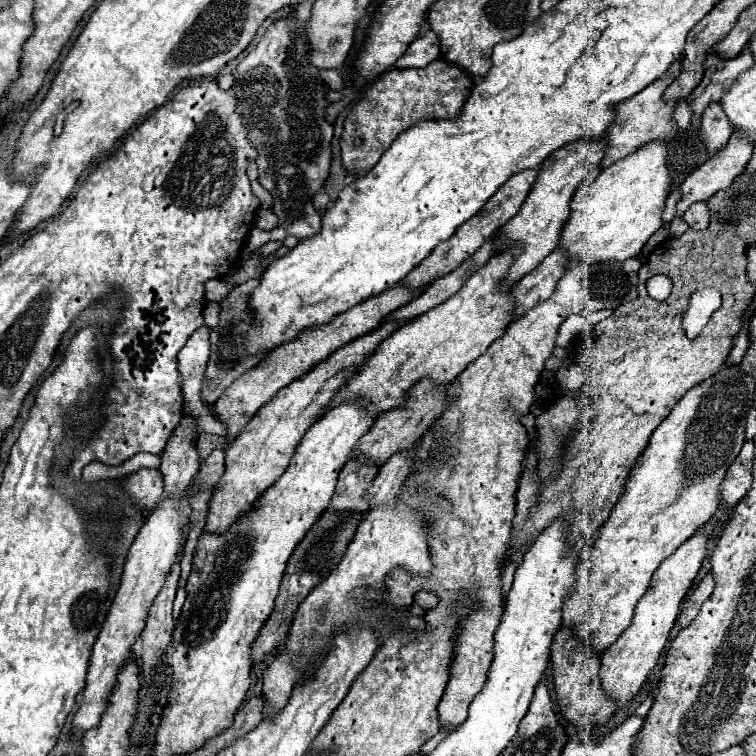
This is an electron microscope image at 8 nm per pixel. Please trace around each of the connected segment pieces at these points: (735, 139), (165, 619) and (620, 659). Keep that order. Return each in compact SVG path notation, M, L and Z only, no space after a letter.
M732 135L724 149L716 151L716 155L712 155L704 165L700 165L696 171L692 171L686 177L686 181L680 185L682 201L678 203L678 215L682 215L692 203L708 201L716 191L728 189L736 181L736 175L744 173L744 167L752 159L752 149L754 149L754 143L748 143L748 139L744 139L744 135Z
M176 563L172 567L170 575L166 577L162 591L154 599L150 613L148 613L146 627L142 631L142 649L144 649L142 651L142 667L144 667L146 679L152 679L152 669L160 663L160 659L166 651L166 645L172 639L172 631L174 631L172 601L176 595L178 577L180 577L180 567Z
M702 527L700 531L696 531L696 535L692 535L692 539L688 539L688 543L682 543L668 559L664 559L660 563L660 567L656 569L656 573L652 577L650 589L636 605L634 619L632 619L630 627L616 639L616 643L612 643L602 653L600 677L604 683L604 691L610 693L612 697L616 697L618 707L628 703L638 693L638 689L646 681L648 673L658 663L658 659L664 651L664 645L668 641L668 633L674 627L676 615L680 613L680 603L682 603L684 595L688 593L688 589L692 587L692 583L702 567L702 561L706 557L706 543L708 543L708 533Z

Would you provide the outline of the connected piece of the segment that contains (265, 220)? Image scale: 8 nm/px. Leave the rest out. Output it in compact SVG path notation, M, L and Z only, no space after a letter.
M258 211L258 215L256 215L256 227L258 229L264 229L264 231L270 231L270 229L274 229L278 223L276 223L278 219L276 219L276 215L272 213L272 211Z

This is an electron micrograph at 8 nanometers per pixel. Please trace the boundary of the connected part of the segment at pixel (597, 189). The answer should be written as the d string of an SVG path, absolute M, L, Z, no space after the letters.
M654 141L638 147L634 153L626 155L624 159L612 163L610 167L602 169L602 173L594 179L592 185L580 187L576 195L572 197L572 217L564 225L560 247L566 249L566 255L570 261L582 259L586 263L596 261L608 261L608 259L630 259L636 257L646 241L652 237L654 231L662 227L662 211L666 205L666 197L670 191L670 171L666 165L668 157L668 141Z

